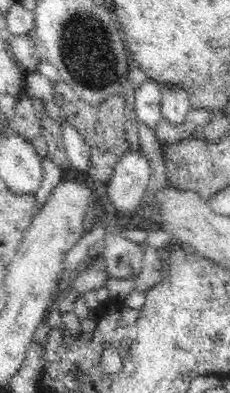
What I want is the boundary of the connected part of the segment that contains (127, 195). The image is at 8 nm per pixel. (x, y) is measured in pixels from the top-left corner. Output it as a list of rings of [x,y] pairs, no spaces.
[[[129,149],[120,156],[113,175],[107,182],[107,192],[103,193],[105,202],[116,212],[132,216],[144,210],[142,198],[148,186],[150,167],[145,156]]]

